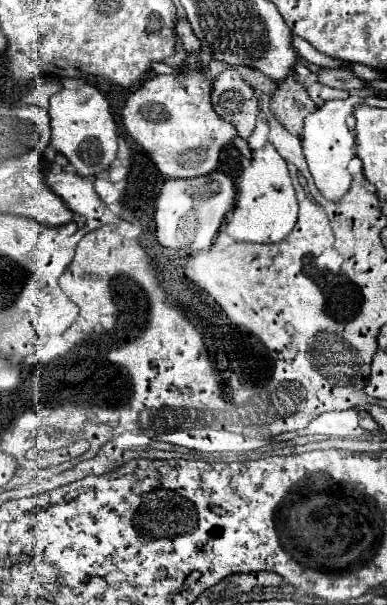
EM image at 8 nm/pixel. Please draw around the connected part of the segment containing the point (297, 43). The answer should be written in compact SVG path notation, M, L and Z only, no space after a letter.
M292 36L292 48L296 48L296 52L300 54L300 58L304 62L312 62L316 66L322 66L322 68L342 68L342 66L348 66L348 62L342 62L342 60L334 60L330 56L324 56L320 54L318 50L314 50L306 40L302 40L300 36Z

